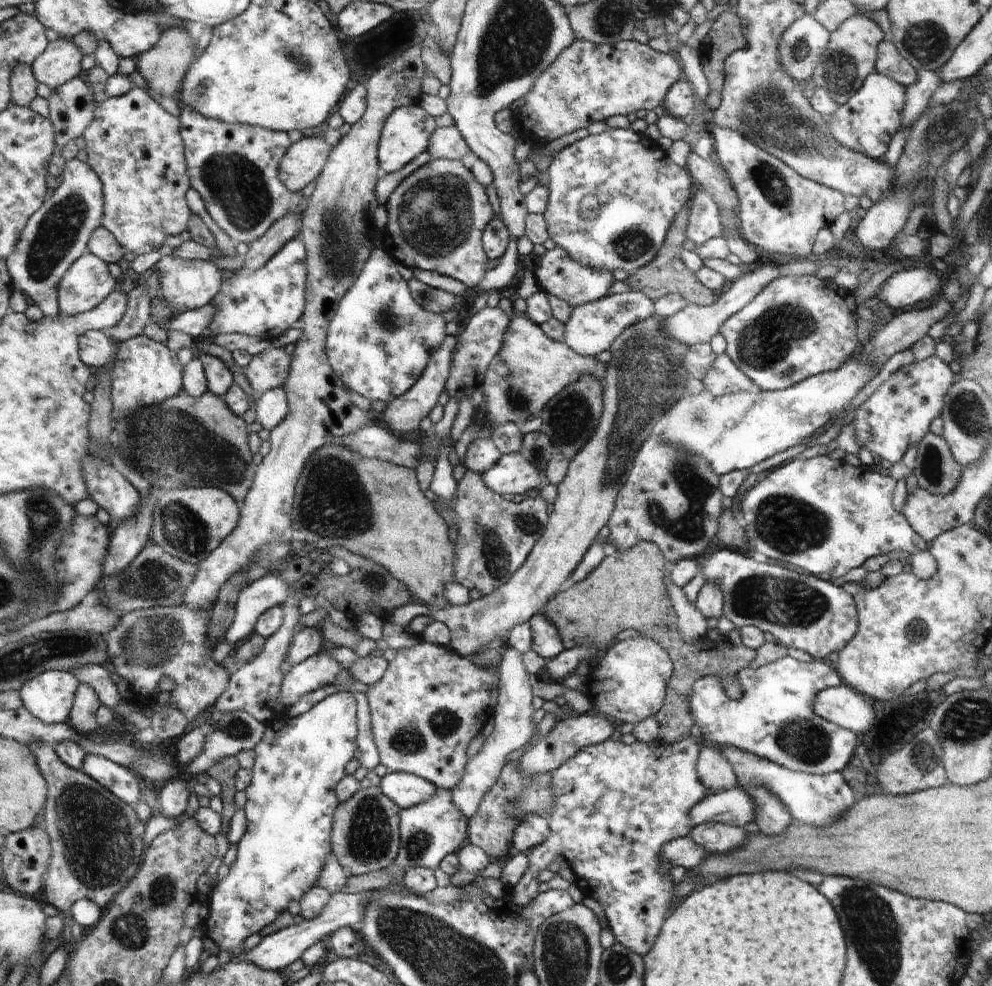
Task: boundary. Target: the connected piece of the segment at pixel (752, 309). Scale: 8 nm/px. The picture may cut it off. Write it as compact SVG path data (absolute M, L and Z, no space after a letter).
M787 275L776 280L772 280L764 290L761 290L746 306L743 306L739 311L736 311L730 318L724 321L720 328L720 334L724 336L726 340L725 353L728 354L730 360L736 364L736 366L748 377L757 389L762 391L777 391L778 389L785 389L793 387L797 382L804 380L805 378L822 374L822 372L837 371L838 368L844 366L848 358L854 356L854 350L858 348L858 316L856 314L856 302L855 295L850 290L844 290L838 288L838 294L836 290L832 290L828 284L835 286L831 279L819 279L816 275Z

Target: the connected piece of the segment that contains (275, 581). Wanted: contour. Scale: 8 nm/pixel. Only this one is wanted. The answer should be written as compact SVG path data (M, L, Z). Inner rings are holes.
M265 574L258 580L248 583L241 592L237 615L228 631L227 641L235 648L254 633L258 618L287 599L288 586L274 574Z

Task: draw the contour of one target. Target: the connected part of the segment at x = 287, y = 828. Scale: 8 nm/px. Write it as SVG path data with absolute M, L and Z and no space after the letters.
M340 690L335 694L329 695L324 700L321 700L310 712L306 714L300 714L300 716L286 716L285 714L279 714L274 720L266 723L264 736L262 740L256 744L253 748L254 751L254 766L252 767L251 782L246 788L247 801L245 804L244 812L247 818L247 826L242 836L242 842L238 846L238 858L236 863L231 866L230 872L227 877L224 877L217 887L210 895L210 916L206 920L206 933L211 937L222 950L227 950L232 956L239 956L242 954L240 948L242 948L242 942L256 934L266 926L270 924L278 912L282 912L288 902L292 900L298 900L310 890L312 887L316 887L321 880L322 871L325 870L326 864L329 863L331 855L333 854L333 823L335 822L335 814L337 808L341 802L337 796L337 784L341 782L345 776L350 776L350 764L354 764L354 756L358 756L358 735L361 729L358 728L358 702L354 699L353 693Z

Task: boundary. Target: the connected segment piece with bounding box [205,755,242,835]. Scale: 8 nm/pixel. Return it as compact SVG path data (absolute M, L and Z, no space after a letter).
M236 755L230 758L224 758L222 762L212 766L205 772L205 777L211 777L222 786L221 800L223 803L223 829L222 833L228 835L230 832L232 820L238 812L236 806L237 773L241 770L241 762Z

